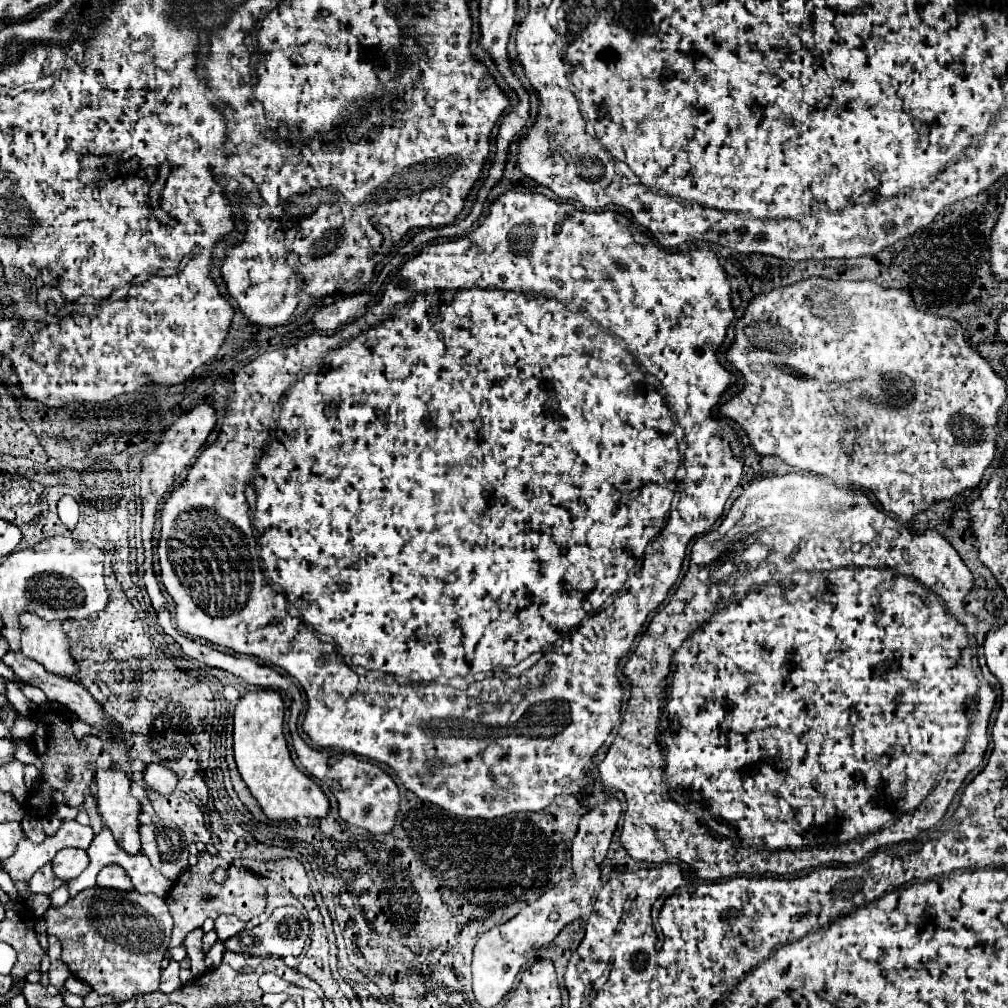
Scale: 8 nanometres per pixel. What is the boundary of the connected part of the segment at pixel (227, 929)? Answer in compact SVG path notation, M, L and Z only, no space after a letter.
M224 914L224 916L218 916L218 918L216 918L216 928L214 928L214 930L218 932L218 938L220 938L220 940L228 940L230 936L242 932L244 926L246 926L246 924L244 924L242 920L238 920L236 916Z

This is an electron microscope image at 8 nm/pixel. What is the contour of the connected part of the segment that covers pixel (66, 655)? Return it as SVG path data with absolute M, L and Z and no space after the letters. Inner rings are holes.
M24 612L20 616L22 630L22 654L36 660L48 672L74 678L78 672L78 662L70 654L68 636L60 622L46 622L34 614Z

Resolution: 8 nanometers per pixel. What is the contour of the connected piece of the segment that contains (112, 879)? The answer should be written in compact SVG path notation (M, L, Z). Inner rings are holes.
M116 864L106 866L98 872L98 886L114 888L114 890L126 890L126 892L134 890L130 876L126 876L126 872L122 868L118 868Z

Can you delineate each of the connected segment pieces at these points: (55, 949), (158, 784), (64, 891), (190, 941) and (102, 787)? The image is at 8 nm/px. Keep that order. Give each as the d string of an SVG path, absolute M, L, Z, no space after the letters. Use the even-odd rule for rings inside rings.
M48 936L48 942L50 942L50 948L48 948L48 956L50 956L50 970L48 970L48 978L50 978L50 984L54 984L56 988L62 988L66 978L70 978L70 970L66 968L66 964L62 962L60 958L60 944L58 944L58 938L56 936Z
M148 764L144 770L144 782L158 794L172 794L178 784L178 776L172 768L162 764Z
M64 882L60 888L56 888L50 898L52 898L52 906L62 906L62 904L66 904L68 898L70 898L70 894L68 894L68 882Z
M198 928L198 930L192 930L192 932L186 936L184 944L186 944L186 952L188 952L190 960L192 960L192 970L202 970L202 972L204 972L206 964L204 964L202 936L204 936L204 930L202 930L202 928Z
M98 768L98 812L104 824L112 830L118 844L134 854L140 850L138 814L140 802L130 794L130 780L126 772L116 768Z

